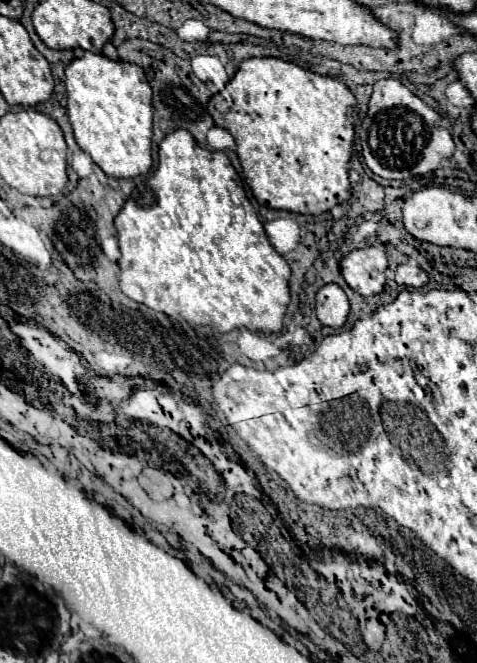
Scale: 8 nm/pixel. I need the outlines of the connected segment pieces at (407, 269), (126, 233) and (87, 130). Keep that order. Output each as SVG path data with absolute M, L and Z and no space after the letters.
M405 263L405 265L399 265L399 267L397 267L397 271L395 271L395 281L397 281L399 285L419 289L419 287L427 285L429 277L427 277L427 273L425 273L419 265L415 265L415 263Z
M177 129L171 135L167 135L161 145L159 145L159 167L155 169L155 173L143 181L141 191L133 191L131 197L127 199L127 203L123 205L121 213L115 217L115 227L117 227L117 237L119 237L119 247L121 247L121 259L119 259L119 267L121 267L121 275L119 275L119 283L121 283L121 291L131 297L137 303L147 305L153 311L163 311L165 315L169 315L171 319L183 319L189 325L207 325L219 333L229 333L233 329L249 329L249 331L261 331L265 335L271 333L279 333L283 327L283 317L285 311L291 303L291 295L289 295L289 279L291 279L291 269L287 265L287 261L271 247L265 229L257 217L255 207L251 205L251 201L245 195L245 189L237 185L237 173L231 165L231 161L227 159L227 155L223 151L209 151L197 145L197 141L193 139L193 135L189 131Z
M85 53L65 69L67 111L79 147L103 169L107 177L131 179L149 173L153 165L153 105L151 87L141 67L111 61L105 55Z

